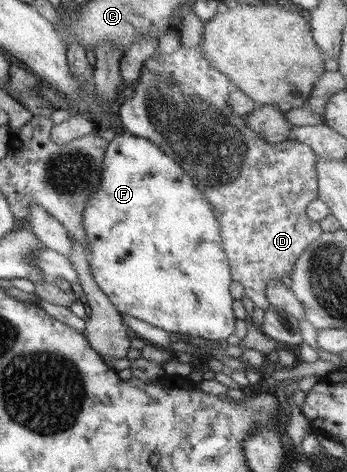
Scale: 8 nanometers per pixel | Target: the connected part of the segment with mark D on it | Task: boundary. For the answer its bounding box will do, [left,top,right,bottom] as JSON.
[119,45,323,311]

